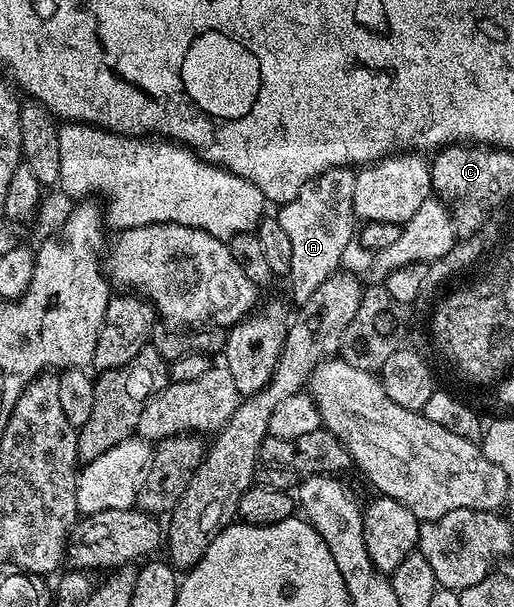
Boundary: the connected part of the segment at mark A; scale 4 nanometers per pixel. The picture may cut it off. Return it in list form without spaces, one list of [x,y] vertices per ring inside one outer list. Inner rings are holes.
[[[352,167],[327,170],[317,179],[308,180],[291,202],[280,205],[278,212],[281,213],[276,213],[275,219],[291,241],[291,270],[287,280],[293,283],[293,296],[297,302],[311,298],[311,294],[319,290],[319,285],[342,267],[341,259],[349,248],[349,239],[355,236],[353,199],[356,177],[357,172]]]

